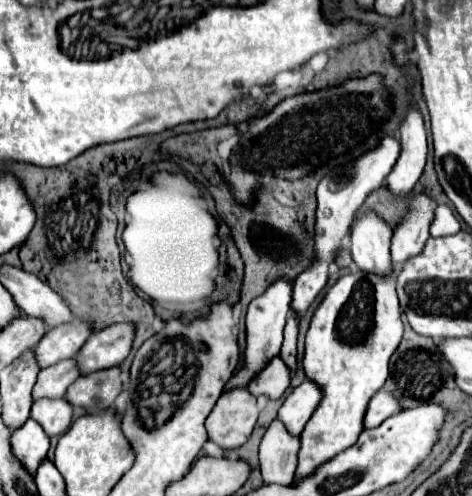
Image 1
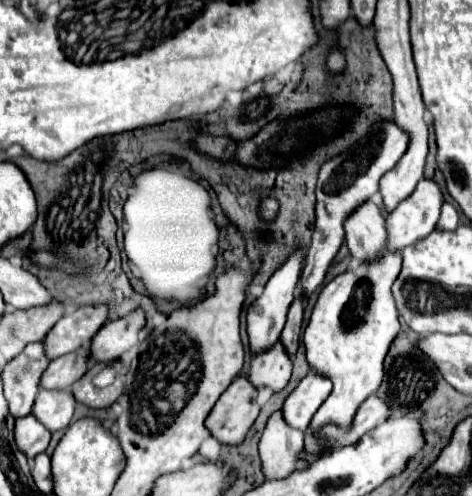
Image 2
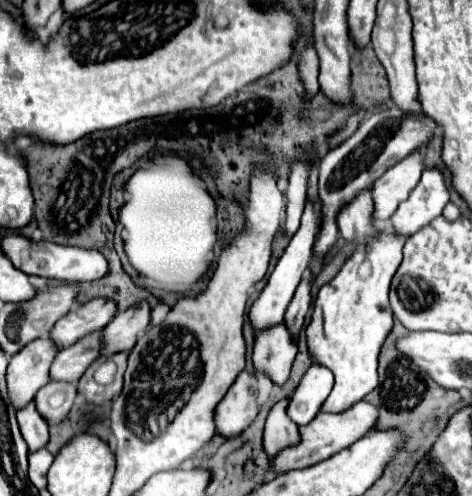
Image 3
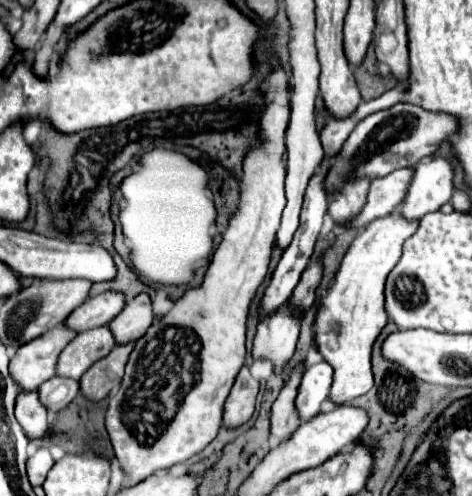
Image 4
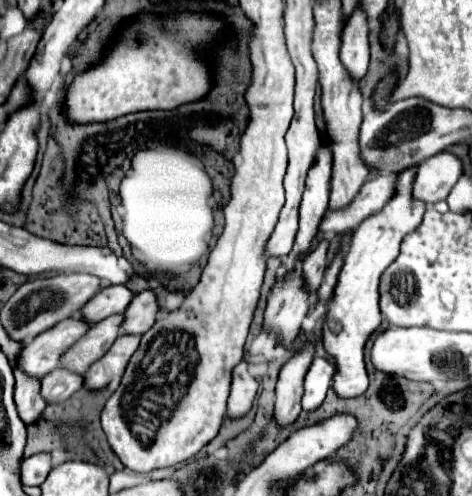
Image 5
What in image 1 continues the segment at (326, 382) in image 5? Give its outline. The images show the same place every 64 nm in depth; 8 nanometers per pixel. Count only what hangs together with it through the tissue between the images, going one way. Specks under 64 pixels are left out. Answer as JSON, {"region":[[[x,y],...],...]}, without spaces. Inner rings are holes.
{"region":[[[306,378],[284,400],[284,404],[278,412],[278,418],[288,428],[288,432],[292,432],[294,436],[300,436],[300,432],[304,430],[306,422],[310,420],[312,412],[318,408],[320,400],[322,400],[322,386]]]}

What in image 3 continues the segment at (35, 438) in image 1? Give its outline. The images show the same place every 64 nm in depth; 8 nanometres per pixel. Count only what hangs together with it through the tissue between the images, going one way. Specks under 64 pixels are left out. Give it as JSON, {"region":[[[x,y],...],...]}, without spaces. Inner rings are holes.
{"region":[[[34,402],[26,404],[20,410],[16,410],[16,418],[18,418],[20,432],[22,432],[28,448],[32,452],[44,448],[46,442],[48,442],[48,422],[40,416],[40,412],[34,406]]]}

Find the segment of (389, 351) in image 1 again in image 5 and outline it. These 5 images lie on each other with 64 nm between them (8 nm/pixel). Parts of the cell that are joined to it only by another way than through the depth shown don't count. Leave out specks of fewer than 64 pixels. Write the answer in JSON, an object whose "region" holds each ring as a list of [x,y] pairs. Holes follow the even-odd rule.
{"region":[[[414,168],[396,172],[396,182],[394,182],[396,192],[392,200],[388,200],[384,208],[368,216],[354,232],[350,250],[344,258],[344,266],[338,276],[334,298],[326,312],[324,348],[328,350],[328,354],[336,358],[338,370],[334,376],[334,390],[342,398],[360,396],[366,392],[370,384],[366,366],[364,366],[364,344],[382,320],[380,318],[382,314],[378,308],[378,282],[382,272],[388,268],[388,264],[396,260],[402,238],[420,224],[422,214],[426,210],[426,204],[412,196],[412,182],[414,182]]]}

